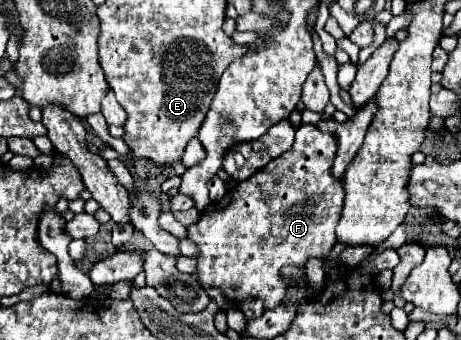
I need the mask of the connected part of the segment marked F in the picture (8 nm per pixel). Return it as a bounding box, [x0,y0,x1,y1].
[188,125,344,309]

